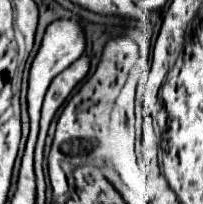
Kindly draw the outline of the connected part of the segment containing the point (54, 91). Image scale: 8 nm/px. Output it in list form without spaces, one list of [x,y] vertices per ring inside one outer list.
[[[81,56],[65,72],[55,76],[55,80],[51,82],[51,86],[45,94],[45,102],[43,102],[43,110],[41,110],[41,132],[39,132],[39,140],[37,140],[37,148],[35,148],[35,168],[37,168],[37,172],[41,172],[39,180],[43,180],[41,164],[43,164],[43,146],[45,146],[45,136],[47,136],[49,124],[51,124],[55,112],[61,108],[61,104],[73,92],[73,88],[87,76],[87,72],[89,72],[89,58]]]

